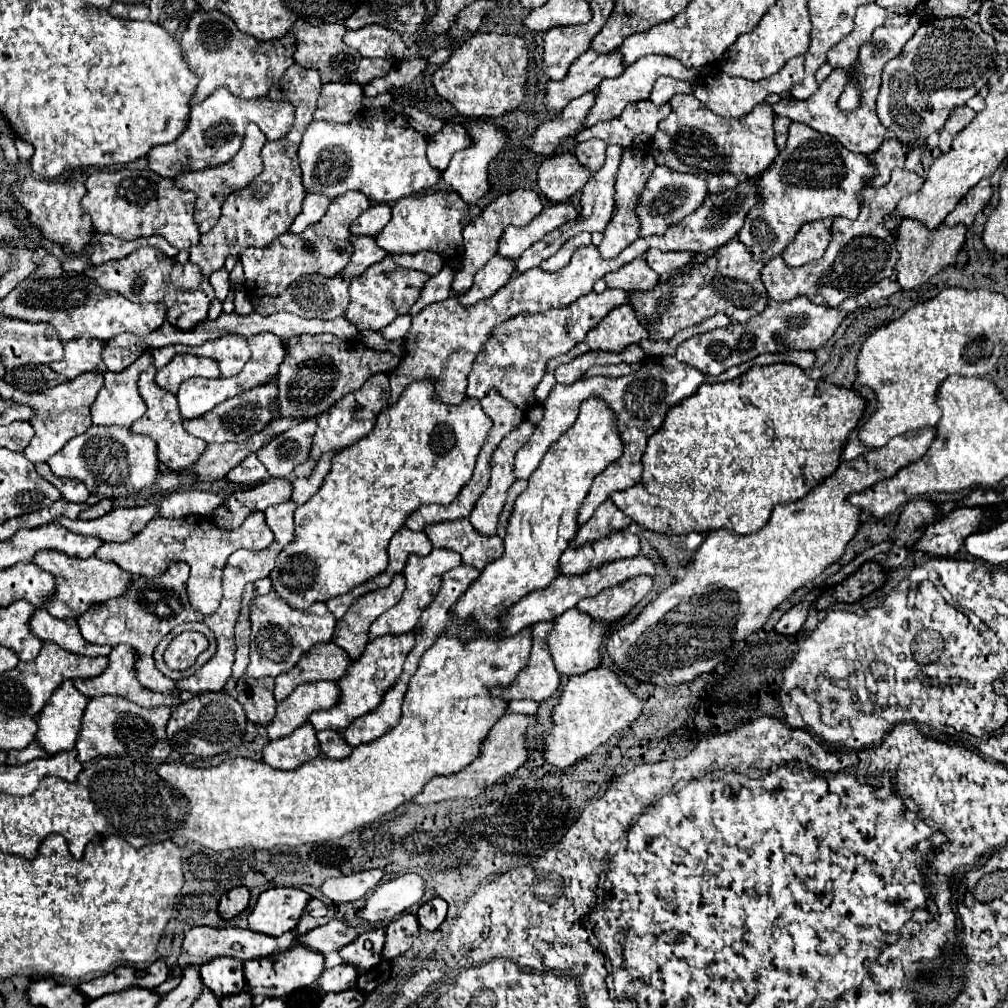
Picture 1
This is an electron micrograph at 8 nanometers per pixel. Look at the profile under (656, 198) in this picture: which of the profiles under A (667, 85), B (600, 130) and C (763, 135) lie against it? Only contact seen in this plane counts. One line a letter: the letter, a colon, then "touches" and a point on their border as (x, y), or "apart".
A: apart
B: apart
C: touches (688, 173)

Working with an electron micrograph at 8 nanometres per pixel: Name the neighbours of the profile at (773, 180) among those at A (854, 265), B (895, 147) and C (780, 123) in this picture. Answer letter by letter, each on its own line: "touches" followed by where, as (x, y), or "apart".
A: touches (858, 212)
B: touches (873, 175)
C: touches (787, 136)

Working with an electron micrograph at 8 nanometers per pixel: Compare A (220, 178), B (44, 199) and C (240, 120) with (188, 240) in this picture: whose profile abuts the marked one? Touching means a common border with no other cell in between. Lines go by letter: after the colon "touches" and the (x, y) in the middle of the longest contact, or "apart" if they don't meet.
A: touches (194, 204)
B: touches (86, 210)
C: touches (160, 174)

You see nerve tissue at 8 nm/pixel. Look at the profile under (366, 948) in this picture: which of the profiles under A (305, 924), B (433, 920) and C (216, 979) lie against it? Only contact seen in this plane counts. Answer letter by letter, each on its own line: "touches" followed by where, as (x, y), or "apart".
A: apart
B: apart
C: apart

